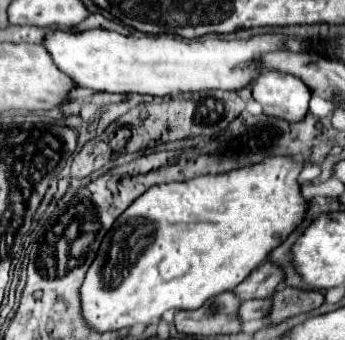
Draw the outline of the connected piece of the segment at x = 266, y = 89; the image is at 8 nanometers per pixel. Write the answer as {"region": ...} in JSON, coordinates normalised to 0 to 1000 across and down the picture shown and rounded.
{"region":[[[774,206],[733,235],[733,288],[762,312],[768,341],[861,359],[896,329],[901,265],[861,224]]]}

